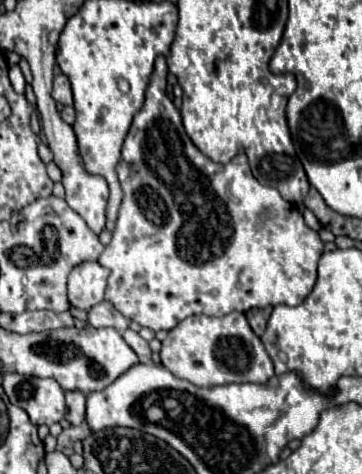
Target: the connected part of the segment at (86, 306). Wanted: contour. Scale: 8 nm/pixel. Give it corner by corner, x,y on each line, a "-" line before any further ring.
96,261
92,263
82,263
72,269
68,275
68,301
76,309
90,311
94,305
104,301
104,289
106,289
106,279
110,271
98,265

